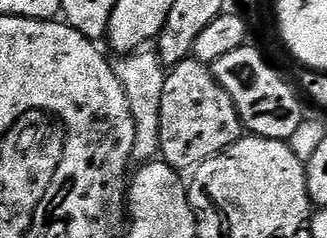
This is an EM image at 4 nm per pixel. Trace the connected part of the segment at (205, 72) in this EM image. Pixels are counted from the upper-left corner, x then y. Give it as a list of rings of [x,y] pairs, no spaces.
[[[189,58],[166,73],[160,105],[159,148],[161,159],[175,170],[197,169],[199,164],[219,156],[242,139],[242,119],[224,86],[214,76],[211,65]]]

